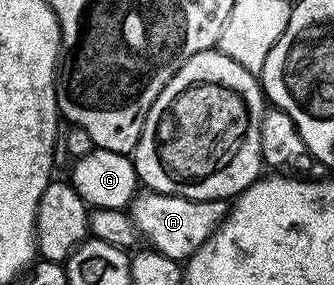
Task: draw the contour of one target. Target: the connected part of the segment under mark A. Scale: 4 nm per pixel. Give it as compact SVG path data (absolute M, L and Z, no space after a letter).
M144 189L136 193L129 207L131 219L137 224L140 235L147 238L152 247L160 250L180 264L186 263L188 258L209 240L209 236L222 224L229 206L222 198L194 202L181 196L172 194L158 194L155 190Z

